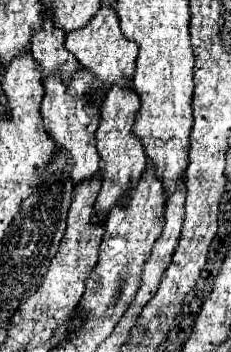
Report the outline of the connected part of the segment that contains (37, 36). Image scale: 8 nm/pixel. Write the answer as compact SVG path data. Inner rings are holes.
M50 18L44 20L44 26L34 32L30 42L30 52L42 70L42 80L50 74L60 74L62 80L78 70L78 60L64 48L64 32L52 24Z

